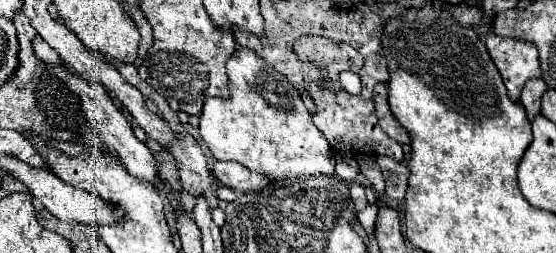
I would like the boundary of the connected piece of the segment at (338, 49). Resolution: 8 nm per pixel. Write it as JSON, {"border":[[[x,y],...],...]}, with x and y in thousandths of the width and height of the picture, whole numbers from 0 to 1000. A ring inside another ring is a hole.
{"border":[[[540,142],[529,166],[529,198],[540,237],[579,253],[590,277],[601,356],[612,356],[608,292],[615,277],[647,277],[647,206],[622,166],[601,166],[583,142]]]}

